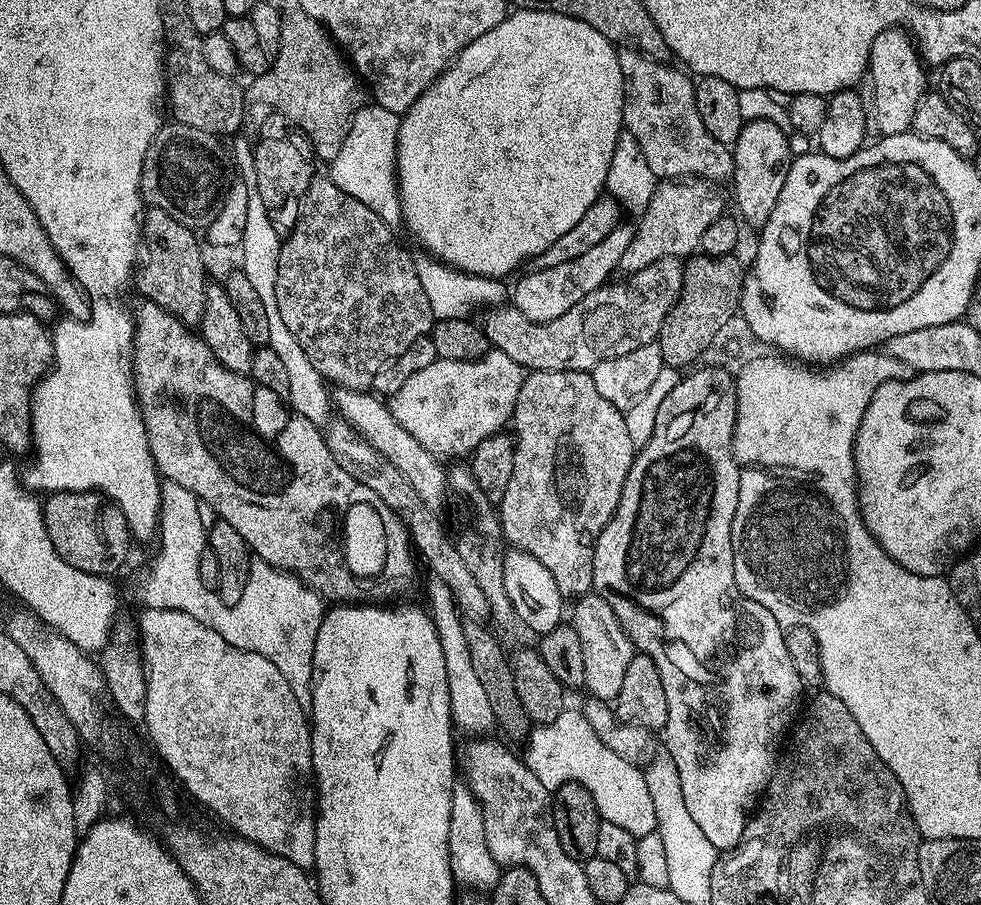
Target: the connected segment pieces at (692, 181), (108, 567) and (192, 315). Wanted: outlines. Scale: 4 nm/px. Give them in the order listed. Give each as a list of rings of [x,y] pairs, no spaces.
[[[681,178],[678,180],[665,180],[657,183],[654,194],[650,198],[650,202],[639,213],[638,219],[640,219],[640,228],[638,224],[638,227],[632,233],[632,241],[630,242],[630,246],[626,246],[626,254],[622,254],[622,258],[620,259],[619,271],[624,274],[631,274],[633,272],[637,272],[638,270],[642,270],[646,266],[650,266],[650,262],[658,262],[658,258],[666,258],[667,256],[674,256],[677,258],[691,257],[693,253],[699,249],[700,239],[702,238],[702,233],[706,230],[706,226],[710,226],[710,222],[714,222],[719,218],[719,216],[725,215],[726,208],[724,208],[724,196],[726,200],[726,192],[725,189],[723,192],[720,188],[723,187],[721,187],[721,185],[715,180],[701,180],[699,178]]]
[[[60,491],[49,493],[41,508],[50,542],[75,569],[111,577],[125,564],[132,535],[125,515],[109,498],[99,492]]]
[[[148,208],[142,216],[142,248],[146,255],[134,276],[134,288],[141,292],[141,297],[162,306],[162,310],[174,314],[182,323],[189,326],[200,323],[206,306],[206,290],[210,283],[209,277],[204,277],[204,256],[200,253],[200,244],[196,241],[196,236],[197,233],[182,226],[178,218],[170,218],[166,210]]]

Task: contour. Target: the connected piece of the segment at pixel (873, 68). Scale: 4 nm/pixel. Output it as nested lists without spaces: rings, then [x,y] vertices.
[[[901,27],[887,28],[882,30],[882,34],[878,34],[878,38],[874,38],[874,42],[870,46],[870,54],[868,55],[867,75],[869,77],[872,76],[872,100],[870,96],[870,104],[874,109],[874,128],[875,131],[877,128],[877,133],[880,136],[902,134],[911,129],[914,122],[914,110],[918,108],[918,102],[926,91],[924,71],[926,71],[926,65],[911,35],[905,29]]]

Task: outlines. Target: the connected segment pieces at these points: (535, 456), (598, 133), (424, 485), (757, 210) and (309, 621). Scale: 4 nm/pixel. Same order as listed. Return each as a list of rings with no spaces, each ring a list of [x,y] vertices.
[[[528,372],[522,390],[518,390],[511,423],[516,424],[514,474],[510,474],[510,486],[506,486],[506,494],[498,502],[504,539],[511,547],[538,558],[550,570],[554,582],[558,582],[561,596],[587,596],[593,591],[596,539],[618,506],[622,486],[638,451],[630,442],[623,411],[602,398],[591,372]]]
[[[529,8],[516,10],[513,13],[513,16],[512,13],[505,15],[504,20],[498,22],[498,26],[494,26],[494,30],[486,30],[486,34],[482,34],[482,38],[474,38],[474,42],[470,42],[470,46],[462,49],[456,55],[456,59],[440,73],[440,77],[418,98],[418,102],[414,102],[414,106],[410,106],[408,111],[400,116],[396,142],[396,185],[400,195],[400,219],[403,227],[408,227],[409,234],[424,247],[421,249],[427,255],[441,260],[443,264],[449,264],[452,268],[457,268],[459,272],[469,272],[475,276],[491,276],[493,278],[508,278],[508,275],[519,264],[524,264],[527,260],[529,263],[540,256],[542,250],[546,250],[546,246],[550,246],[557,238],[562,238],[562,234],[569,232],[580,221],[582,214],[586,214],[586,210],[590,210],[590,206],[594,206],[594,202],[601,199],[602,193],[605,191],[606,174],[610,170],[610,158],[614,158],[614,146],[624,128],[624,75],[622,74],[620,52],[617,45],[613,41],[607,40],[602,34],[598,34],[598,30],[594,30],[594,26],[586,26],[586,22],[582,22],[578,18],[543,12],[542,10],[530,10]]]
[[[336,388],[334,408],[335,411],[336,408],[340,411],[337,413],[349,426],[356,429],[357,436],[374,446],[376,452],[385,460],[389,460],[404,475],[406,482],[410,482],[414,494],[422,498],[424,505],[433,510],[440,510],[444,504],[444,495],[449,495],[450,492],[445,465],[440,465],[443,463],[437,457],[431,456],[426,446],[422,446],[422,442],[417,442],[410,434],[406,434],[406,430],[402,430],[402,426],[398,426],[398,422],[392,417],[392,411],[381,397],[367,391],[355,392],[349,388]]]
[[[750,120],[744,123],[732,149],[732,175],[730,196],[736,199],[736,208],[740,211],[739,219],[753,230],[766,226],[774,206],[778,206],[778,194],[786,186],[788,167],[794,159],[785,129],[779,128],[776,120]]]
[[[163,479],[160,486],[160,523],[158,525],[158,541],[160,553],[152,564],[152,570],[140,588],[141,605],[149,608],[165,608],[166,610],[182,610],[182,614],[190,614],[190,618],[198,618],[202,626],[210,626],[230,646],[238,646],[242,650],[250,650],[254,654],[262,654],[262,658],[270,658],[274,666],[278,666],[282,678],[290,682],[290,690],[298,698],[298,702],[306,710],[312,707],[312,654],[314,642],[318,636],[318,626],[326,611],[325,601],[314,590],[310,590],[298,579],[263,562],[257,563],[246,582],[246,590],[242,598],[233,604],[224,604],[216,591],[211,592],[202,586],[199,573],[199,561],[203,550],[207,547],[207,527],[202,516],[203,507],[194,494],[178,482]]]

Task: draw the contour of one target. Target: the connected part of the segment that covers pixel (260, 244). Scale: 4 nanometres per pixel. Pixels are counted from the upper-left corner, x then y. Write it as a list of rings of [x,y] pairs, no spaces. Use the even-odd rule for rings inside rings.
[[[244,134],[237,135],[230,144],[230,155],[234,161],[235,171],[239,179],[244,181],[250,203],[246,213],[246,230],[242,234],[242,242],[239,247],[239,255],[242,263],[242,270],[246,278],[250,278],[250,286],[258,293],[258,302],[266,309],[266,322],[270,325],[270,338],[267,347],[278,354],[282,366],[286,369],[286,375],[290,382],[290,390],[286,397],[287,403],[292,403],[291,411],[295,415],[306,418],[312,424],[324,426],[329,423],[328,408],[330,412],[330,388],[322,374],[314,370],[310,358],[306,358],[306,350],[298,346],[298,338],[286,330],[286,322],[282,322],[282,314],[278,310],[278,294],[276,283],[278,282],[278,254],[280,253],[281,241],[277,233],[270,230],[268,215],[264,212],[262,198],[258,194],[258,176],[254,174],[254,148]]]

